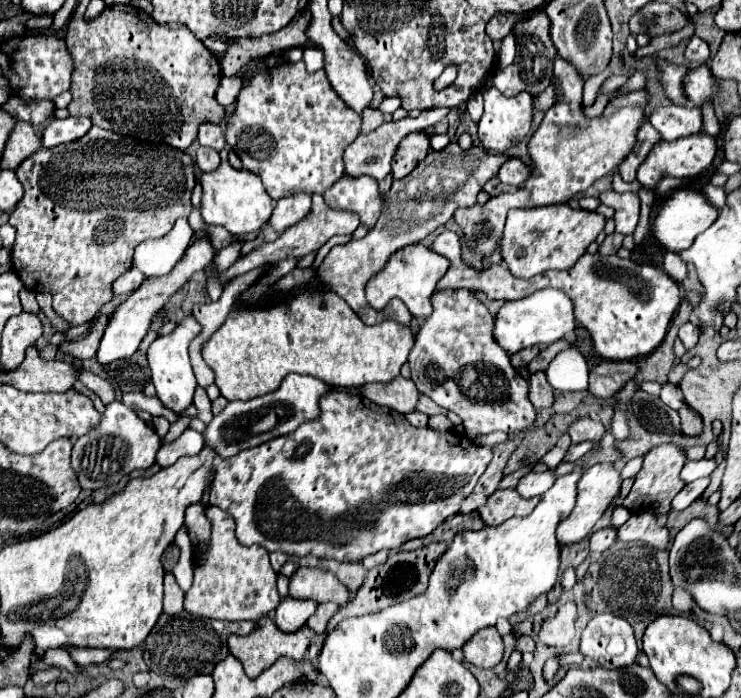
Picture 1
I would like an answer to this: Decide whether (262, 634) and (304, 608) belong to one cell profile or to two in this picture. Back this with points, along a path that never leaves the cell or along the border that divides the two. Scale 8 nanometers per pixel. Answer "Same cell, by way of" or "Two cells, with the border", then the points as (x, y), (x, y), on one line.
Two cells, with the border (272, 618), (276, 626), (285, 633), (294, 633), (306, 625)

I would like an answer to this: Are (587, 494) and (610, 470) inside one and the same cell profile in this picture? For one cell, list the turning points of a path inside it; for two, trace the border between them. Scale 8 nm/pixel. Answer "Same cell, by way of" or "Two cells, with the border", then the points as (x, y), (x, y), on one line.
Same cell, by way of (598, 484)

